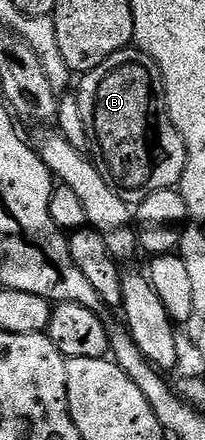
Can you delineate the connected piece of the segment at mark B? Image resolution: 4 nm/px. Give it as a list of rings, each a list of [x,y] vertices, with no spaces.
[[[127,47],[121,49],[116,55],[104,59],[104,63],[100,63],[100,67],[96,67],[91,73],[85,74],[79,81],[82,82],[78,85],[76,96],[80,103],[80,112],[84,114],[84,131],[88,131],[88,143],[90,144],[88,153],[93,160],[94,166],[100,171],[100,175],[104,175],[104,183],[108,183],[108,187],[112,187],[112,191],[116,191],[116,195],[120,195],[120,199],[131,203],[148,199],[148,195],[152,195],[156,191],[175,188],[184,175],[186,148],[184,147],[184,139],[180,135],[180,131],[174,126],[166,110],[166,94],[162,88],[162,72],[155,61],[147,53],[142,52],[141,49]]]

